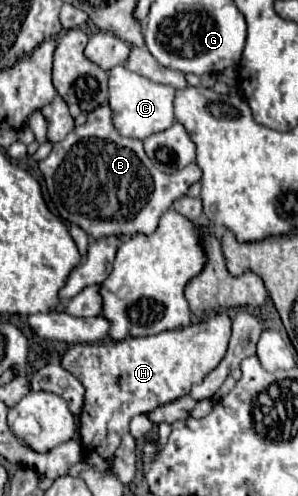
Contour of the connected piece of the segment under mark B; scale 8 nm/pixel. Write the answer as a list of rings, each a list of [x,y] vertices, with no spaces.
[[[108,105],[96,107],[86,115],[86,123],[74,127],[64,141],[52,145],[52,153],[38,163],[46,189],[60,217],[84,227],[90,239],[122,235],[128,239],[140,233],[154,233],[158,219],[172,203],[186,195],[188,187],[200,181],[200,167],[190,163],[178,173],[162,173],[146,157],[140,139],[122,137],[112,125]]]

